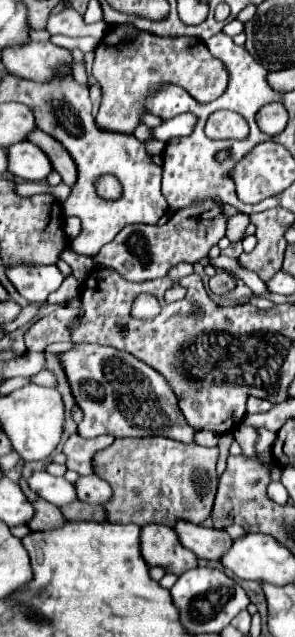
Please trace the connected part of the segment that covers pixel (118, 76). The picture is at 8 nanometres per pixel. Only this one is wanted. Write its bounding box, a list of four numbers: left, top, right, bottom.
[92,23,228,133]

